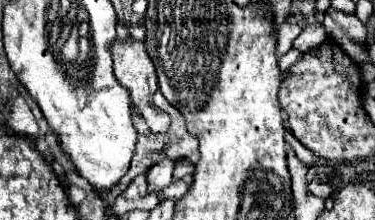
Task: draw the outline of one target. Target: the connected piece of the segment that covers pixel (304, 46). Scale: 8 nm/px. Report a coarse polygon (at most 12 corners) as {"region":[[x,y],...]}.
{"region":[[322,24],[304,26],[294,48],[310,52],[326,42]]}

